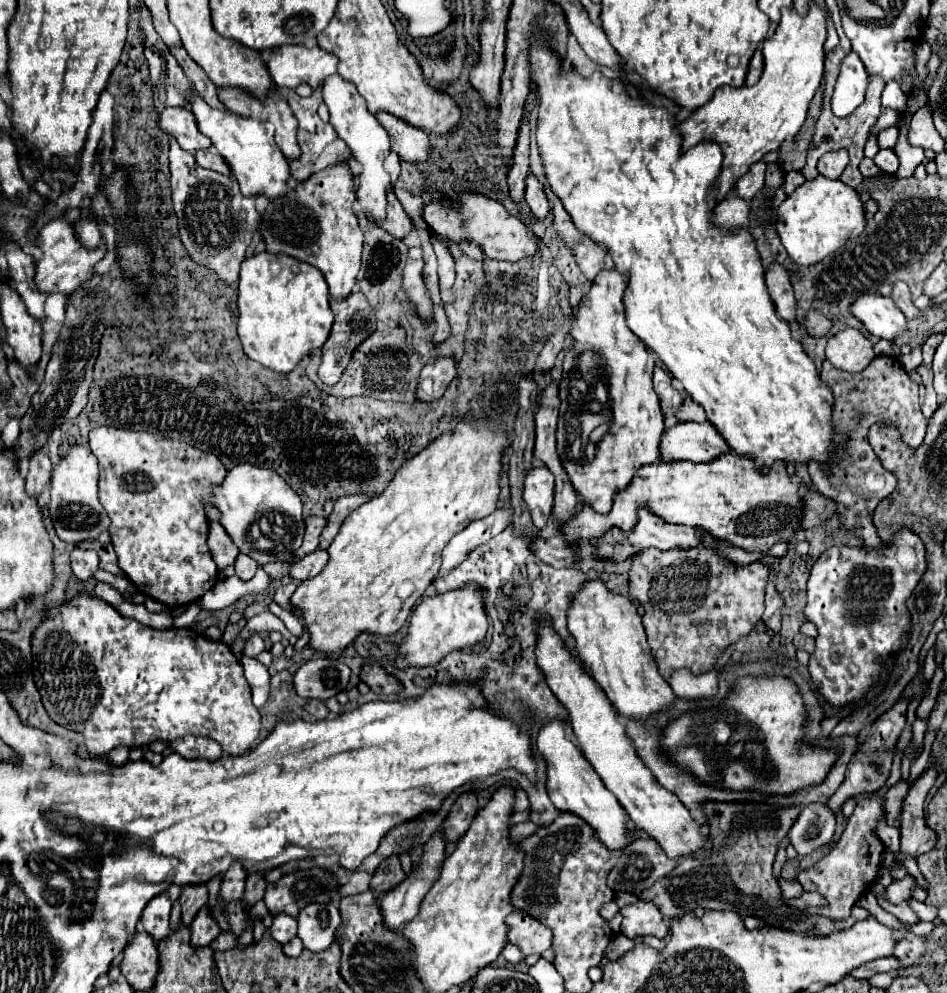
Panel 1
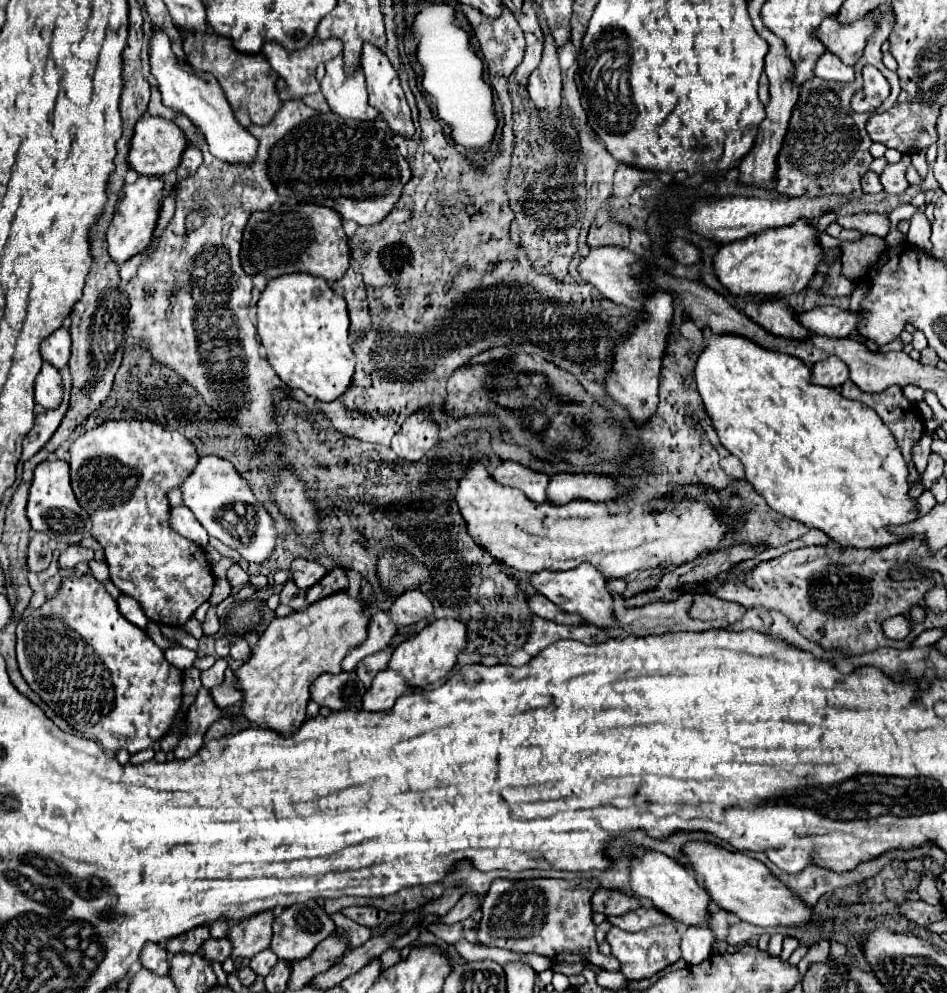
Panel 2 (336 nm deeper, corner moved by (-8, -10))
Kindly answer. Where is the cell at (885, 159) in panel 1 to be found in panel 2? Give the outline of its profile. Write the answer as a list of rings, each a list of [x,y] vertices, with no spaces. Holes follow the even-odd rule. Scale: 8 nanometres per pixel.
[[[903,154],[898,164],[888,164],[886,170],[880,174],[880,182],[884,186],[884,192],[890,196],[902,196],[908,190],[906,180],[906,168],[912,163],[909,154]]]

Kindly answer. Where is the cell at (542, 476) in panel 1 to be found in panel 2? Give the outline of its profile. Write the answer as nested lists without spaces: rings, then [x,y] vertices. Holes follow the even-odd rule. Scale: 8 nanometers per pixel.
[[[504,462],[492,472],[492,476],[496,482],[500,482],[504,486],[522,490],[534,502],[548,500],[546,490],[548,490],[550,476],[544,472],[536,472],[536,470],[532,470],[524,464],[518,464],[518,462]]]

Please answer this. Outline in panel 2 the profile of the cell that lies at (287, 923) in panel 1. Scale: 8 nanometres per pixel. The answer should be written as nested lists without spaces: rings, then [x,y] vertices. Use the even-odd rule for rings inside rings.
[[[268,948],[268,950],[262,950],[260,954],[256,954],[256,956],[250,960],[250,968],[252,968],[256,974],[260,974],[260,976],[268,976],[270,968],[272,968],[276,962],[278,962],[276,954],[272,954],[272,950]]]

